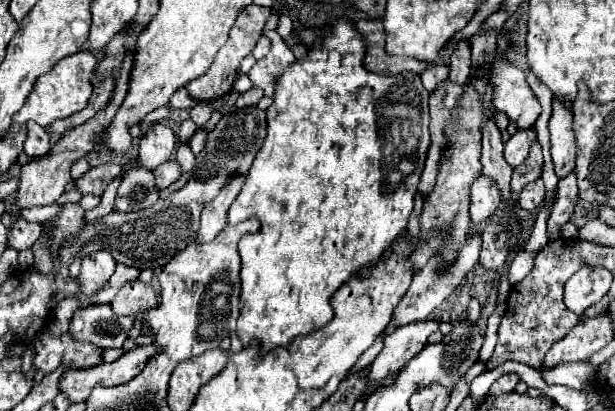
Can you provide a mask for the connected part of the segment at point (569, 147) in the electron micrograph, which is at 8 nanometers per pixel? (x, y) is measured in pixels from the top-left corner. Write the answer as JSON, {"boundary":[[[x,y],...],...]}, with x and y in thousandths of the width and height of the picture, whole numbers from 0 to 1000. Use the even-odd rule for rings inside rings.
{"boundary":[[[899,238],[899,282],[893,292],[896,316],[896,380],[902,418],[915,433],[919,418],[935,409],[935,326],[932,326],[932,268],[912,243]]]}

